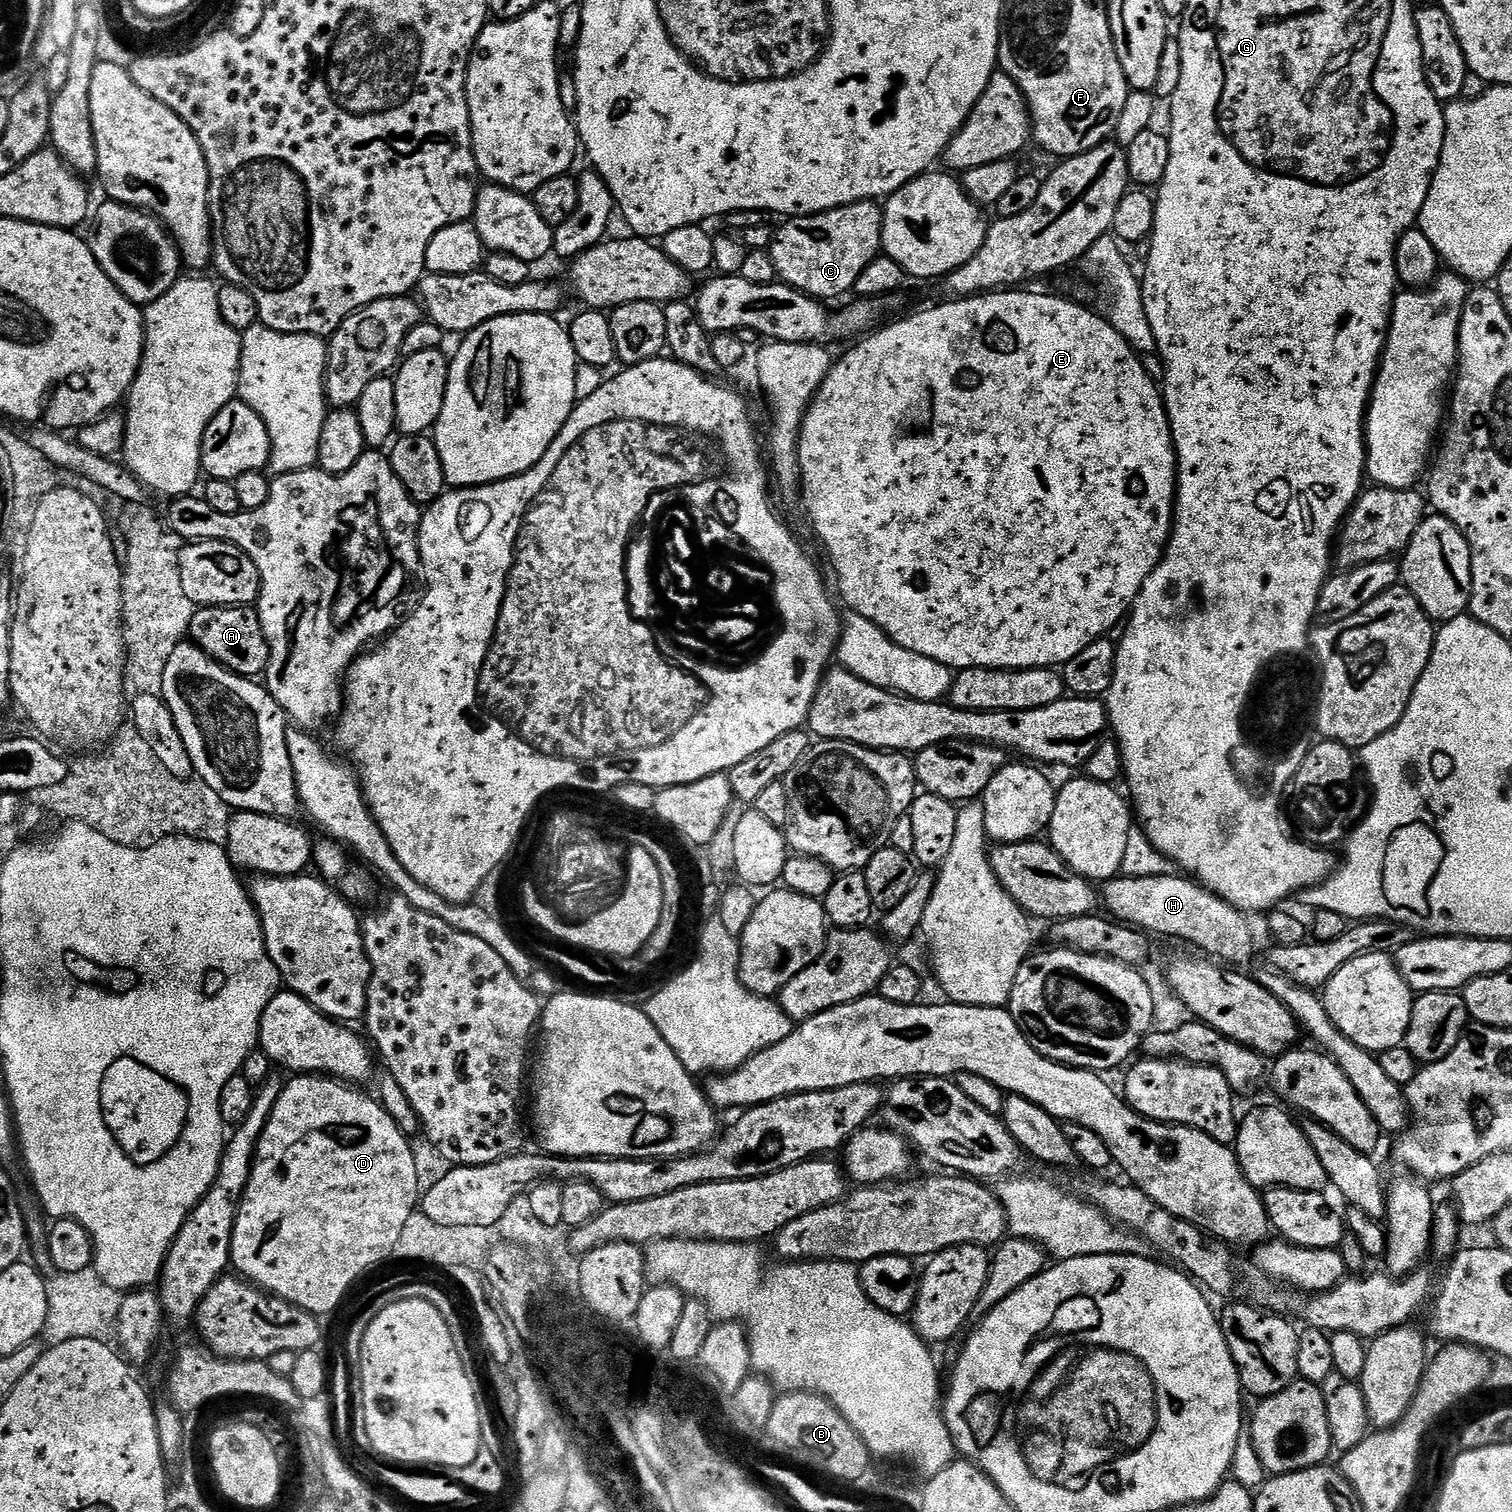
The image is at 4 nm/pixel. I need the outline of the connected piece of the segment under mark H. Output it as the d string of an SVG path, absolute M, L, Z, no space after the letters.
M1121 874L1115 880L1107 881L1103 888L1102 904L1108 907L1107 915L1121 924L1141 929L1153 937L1173 936L1176 940L1185 940L1201 948L1204 951L1201 953L1219 958L1228 966L1244 966L1240 964L1246 963L1252 956L1249 917L1220 896L1213 895L1195 879L1180 874L1158 877L1128 877Z

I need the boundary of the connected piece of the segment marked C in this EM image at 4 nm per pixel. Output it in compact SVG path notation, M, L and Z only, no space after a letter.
M859 200L813 216L793 216L781 224L784 225L775 229L770 249L777 277L791 288L815 296L821 302L832 302L835 296L849 295L854 282L858 282L858 274L862 274L862 270L866 270L866 266L870 266L870 262L882 252L884 210L875 200Z

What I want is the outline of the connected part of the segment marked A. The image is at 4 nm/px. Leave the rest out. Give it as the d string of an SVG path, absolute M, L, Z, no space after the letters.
M197 607L188 627L188 636L210 658L214 658L223 668L236 672L239 676L256 678L268 671L270 646L260 625L260 613L255 607L201 608Z

